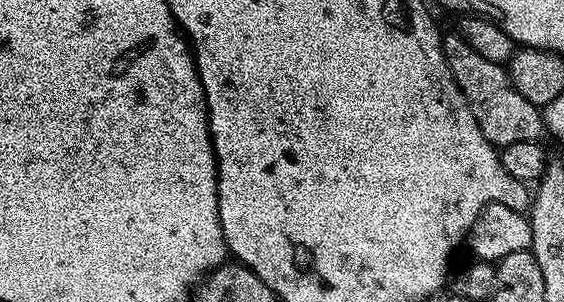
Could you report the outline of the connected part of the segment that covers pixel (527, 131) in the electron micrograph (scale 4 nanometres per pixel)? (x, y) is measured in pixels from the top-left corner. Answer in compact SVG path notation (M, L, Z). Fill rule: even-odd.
M446 33L443 38L445 59L461 89L461 95L467 100L483 136L492 146L504 148L516 142L536 142L543 134L543 114L538 106L531 104L513 86L509 71L491 60L483 60L471 44L460 33Z

